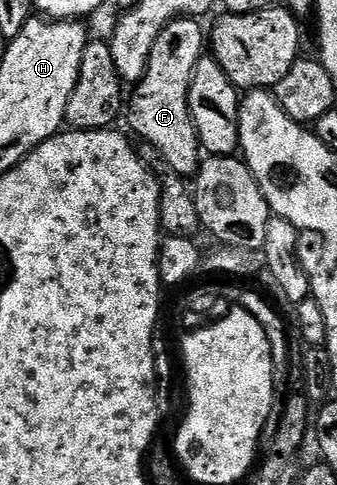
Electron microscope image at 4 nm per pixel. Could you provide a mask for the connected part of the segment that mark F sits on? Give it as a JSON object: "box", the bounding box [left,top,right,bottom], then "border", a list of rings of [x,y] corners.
{"box":[124,17,206,177],"border":[[[192,17],[173,19],[153,42],[145,75],[133,84],[134,96],[129,96],[124,107],[124,123],[131,127],[144,142],[158,150],[165,166],[183,177],[198,173],[200,144],[190,116],[188,93],[195,67],[206,49],[206,33],[199,20]]]}

